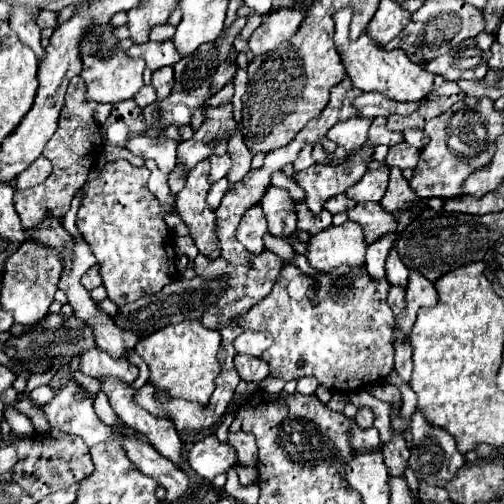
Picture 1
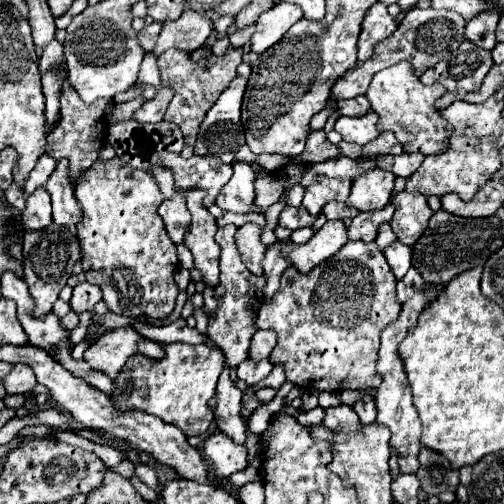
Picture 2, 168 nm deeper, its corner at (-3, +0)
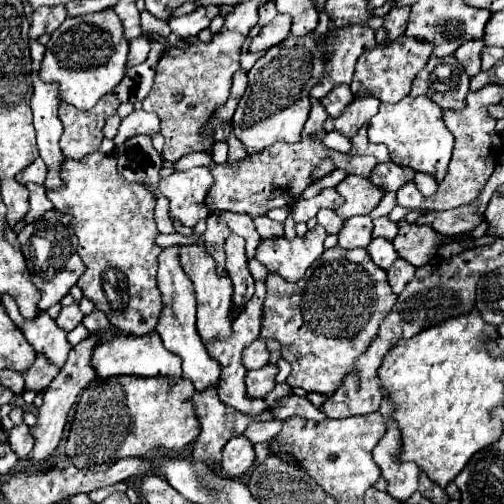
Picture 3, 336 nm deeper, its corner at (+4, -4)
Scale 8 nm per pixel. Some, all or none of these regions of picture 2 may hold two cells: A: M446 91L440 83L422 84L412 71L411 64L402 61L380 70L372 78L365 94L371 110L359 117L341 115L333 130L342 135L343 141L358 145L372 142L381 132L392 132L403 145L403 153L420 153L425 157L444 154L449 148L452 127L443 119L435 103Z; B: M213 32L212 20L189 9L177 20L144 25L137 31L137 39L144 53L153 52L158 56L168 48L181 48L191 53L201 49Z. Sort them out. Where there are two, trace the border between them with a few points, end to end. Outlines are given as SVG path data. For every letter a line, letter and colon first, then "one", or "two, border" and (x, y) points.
A: two, border (371, 110), (378, 117), (375, 128), (380, 133)
B: two, border (162, 23), (157, 37), (153, 51)

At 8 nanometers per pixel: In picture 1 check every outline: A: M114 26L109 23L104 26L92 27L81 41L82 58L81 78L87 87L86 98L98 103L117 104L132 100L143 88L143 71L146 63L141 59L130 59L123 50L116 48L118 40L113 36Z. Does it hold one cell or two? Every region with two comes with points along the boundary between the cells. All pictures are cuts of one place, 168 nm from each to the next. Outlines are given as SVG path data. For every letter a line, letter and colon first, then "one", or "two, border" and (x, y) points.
A: one

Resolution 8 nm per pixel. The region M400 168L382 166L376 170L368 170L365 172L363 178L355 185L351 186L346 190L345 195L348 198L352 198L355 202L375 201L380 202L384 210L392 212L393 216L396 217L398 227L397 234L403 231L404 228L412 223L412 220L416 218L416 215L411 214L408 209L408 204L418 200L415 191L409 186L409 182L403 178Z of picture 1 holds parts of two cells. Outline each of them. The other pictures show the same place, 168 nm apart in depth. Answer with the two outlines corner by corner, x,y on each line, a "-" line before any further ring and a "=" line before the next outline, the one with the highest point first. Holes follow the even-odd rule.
382,166
368,170
363,178
346,190
345,195
355,202
380,202
388,188
390,167
=
390,167
388,188
380,203
384,210
392,212
396,217
398,227
397,234
412,223
416,215
411,214
408,204
418,200
415,191
409,186
409,182
403,178
400,168

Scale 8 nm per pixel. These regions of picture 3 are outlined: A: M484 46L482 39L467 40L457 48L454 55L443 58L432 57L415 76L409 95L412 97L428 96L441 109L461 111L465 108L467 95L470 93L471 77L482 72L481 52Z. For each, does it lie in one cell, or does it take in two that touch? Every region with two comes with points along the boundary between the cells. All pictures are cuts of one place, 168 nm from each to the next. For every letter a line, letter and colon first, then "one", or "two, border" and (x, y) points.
A: two, border (454, 54), (454, 57), (470, 77)

